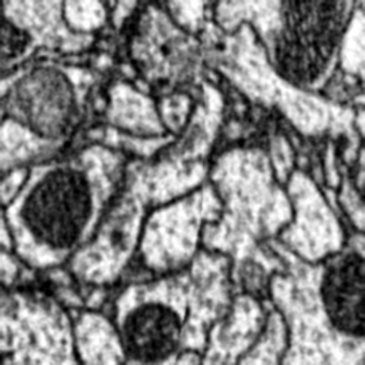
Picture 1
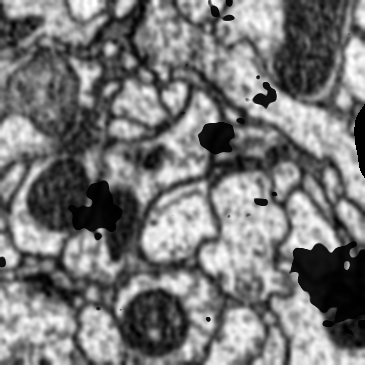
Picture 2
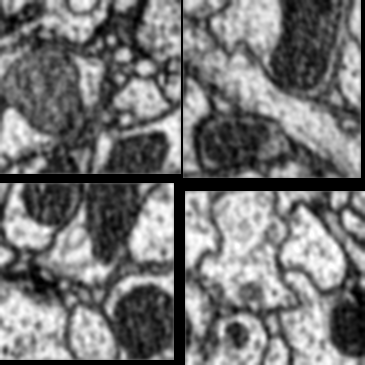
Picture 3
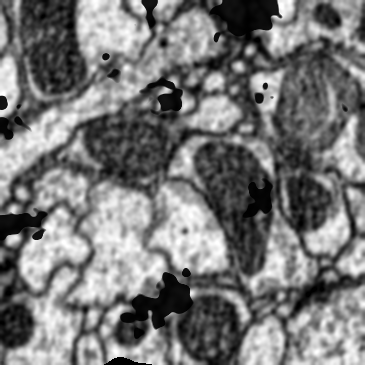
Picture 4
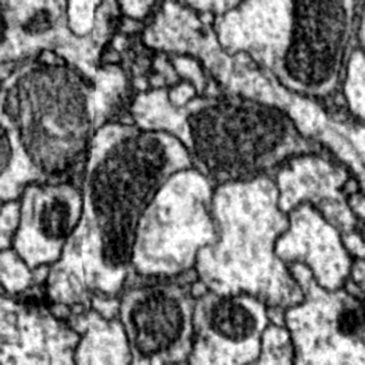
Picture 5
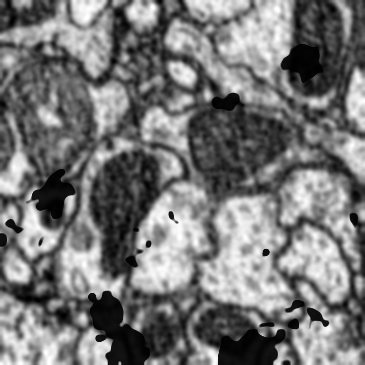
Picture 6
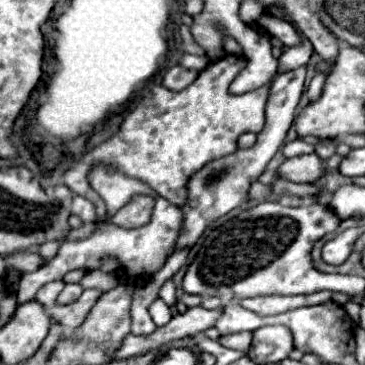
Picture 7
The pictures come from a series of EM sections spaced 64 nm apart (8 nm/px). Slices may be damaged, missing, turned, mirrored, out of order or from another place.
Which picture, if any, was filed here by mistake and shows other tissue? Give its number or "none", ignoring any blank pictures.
7

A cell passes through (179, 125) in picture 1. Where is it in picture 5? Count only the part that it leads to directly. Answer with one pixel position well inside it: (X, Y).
(180, 94)

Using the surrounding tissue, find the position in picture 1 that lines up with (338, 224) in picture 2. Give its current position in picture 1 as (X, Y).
(340, 212)

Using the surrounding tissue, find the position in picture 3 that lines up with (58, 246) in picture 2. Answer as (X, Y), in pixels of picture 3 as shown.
(49, 241)

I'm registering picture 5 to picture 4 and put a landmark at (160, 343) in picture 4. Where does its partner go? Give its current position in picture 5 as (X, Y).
(204, 334)

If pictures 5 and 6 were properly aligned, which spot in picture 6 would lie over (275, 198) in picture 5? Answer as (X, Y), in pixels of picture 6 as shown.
(275, 207)

